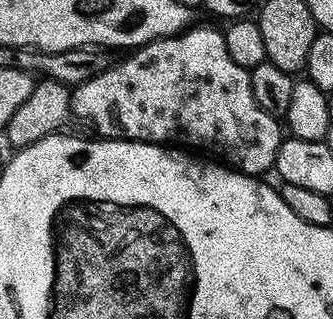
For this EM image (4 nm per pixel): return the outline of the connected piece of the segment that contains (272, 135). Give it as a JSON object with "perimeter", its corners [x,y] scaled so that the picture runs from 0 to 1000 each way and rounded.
{"perimeter":[[[574,82],[529,113],[426,141],[375,172],[384,179],[363,201],[339,197],[315,226],[225,266],[213,279],[216,364],[267,376],[288,398],[285,423],[300,433],[426,439],[483,458],[517,458],[526,439],[544,439],[577,464],[664,489],[649,495],[739,552],[790,555],[790,539],[814,542],[829,511],[847,436],[844,379],[775,332],[763,282],[751,282],[751,223],[691,182],[670,97],[658,85],[595,85]]]}

